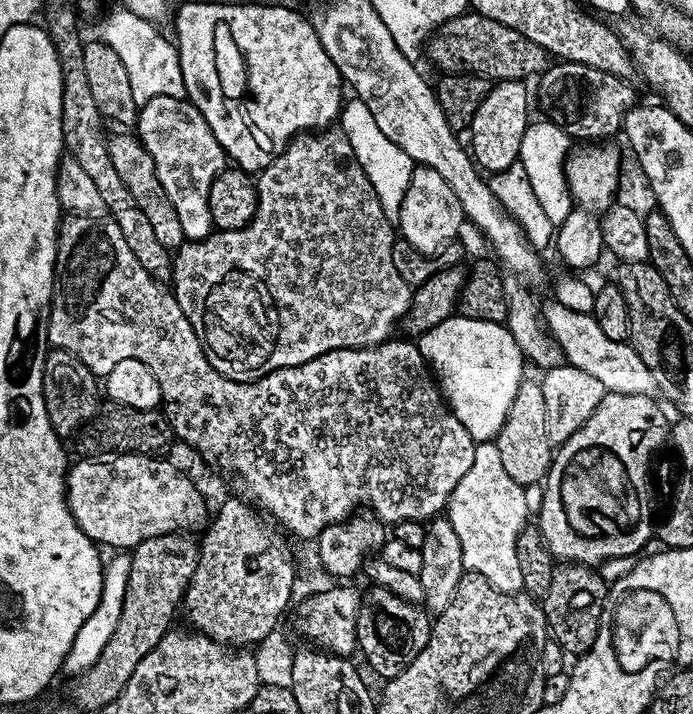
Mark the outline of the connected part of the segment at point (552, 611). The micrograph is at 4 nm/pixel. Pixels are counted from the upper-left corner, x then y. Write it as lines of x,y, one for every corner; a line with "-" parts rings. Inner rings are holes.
567,562
555,565
550,590
542,599
542,607
544,617
548,619
549,633
561,644
559,647
565,653
573,652
573,657
579,658
590,650
590,646
594,646
594,638
598,638
600,615
604,609
608,589
609,585
604,583
595,567

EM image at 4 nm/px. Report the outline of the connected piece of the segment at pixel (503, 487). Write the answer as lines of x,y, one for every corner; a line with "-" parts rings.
494,442
477,443
474,462
448,500
446,518
462,542
465,569
477,572
500,592
519,593
523,589
521,567
518,566
518,536
529,523
525,485
514,482
502,466
498,446

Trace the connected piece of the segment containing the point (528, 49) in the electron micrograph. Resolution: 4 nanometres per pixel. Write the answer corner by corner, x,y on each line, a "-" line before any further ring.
471,10
442,22
428,37
426,52
427,48
429,58
441,68
441,73
483,76
489,82
536,78
550,66
550,55
542,46
518,34
518,30
510,30
510,26

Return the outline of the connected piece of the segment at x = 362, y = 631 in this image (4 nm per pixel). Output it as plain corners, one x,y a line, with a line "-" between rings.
373,587
369,596
360,602
360,613
356,619
356,643
359,655
364,655
369,666
384,676
385,681
394,679
420,651
432,633
433,621
423,607
406,602
385,588

